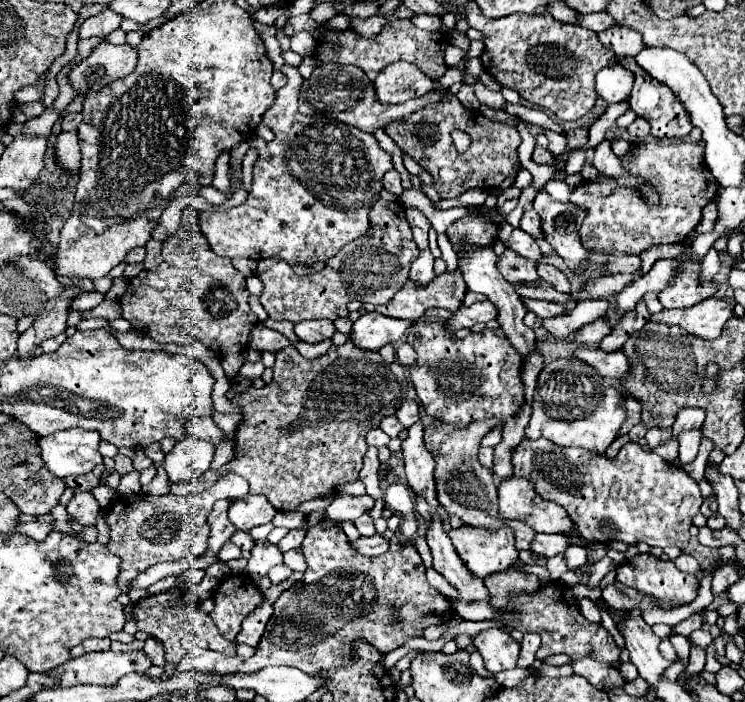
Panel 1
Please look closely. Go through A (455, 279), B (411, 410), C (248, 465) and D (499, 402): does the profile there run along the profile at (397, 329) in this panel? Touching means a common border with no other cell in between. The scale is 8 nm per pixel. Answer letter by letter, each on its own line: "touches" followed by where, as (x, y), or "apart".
A: touches (392, 317)
B: apart
C: touches (361, 349)
D: touches (406, 331)

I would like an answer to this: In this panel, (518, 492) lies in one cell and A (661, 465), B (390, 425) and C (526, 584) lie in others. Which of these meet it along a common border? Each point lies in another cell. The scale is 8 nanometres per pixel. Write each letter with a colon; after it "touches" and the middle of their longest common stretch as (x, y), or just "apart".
A: touches (551, 501)
B: apart
C: apart

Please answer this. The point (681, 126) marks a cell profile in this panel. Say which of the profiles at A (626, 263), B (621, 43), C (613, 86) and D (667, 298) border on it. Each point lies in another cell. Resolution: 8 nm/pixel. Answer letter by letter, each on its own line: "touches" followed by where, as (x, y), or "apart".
A: apart
B: touches (627, 55)
C: touches (633, 77)
D: apart

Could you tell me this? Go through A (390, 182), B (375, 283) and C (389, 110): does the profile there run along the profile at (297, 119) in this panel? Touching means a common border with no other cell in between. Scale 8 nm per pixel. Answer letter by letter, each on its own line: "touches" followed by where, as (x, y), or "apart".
A: touches (383, 176)
B: touches (361, 236)
C: touches (325, 116)

